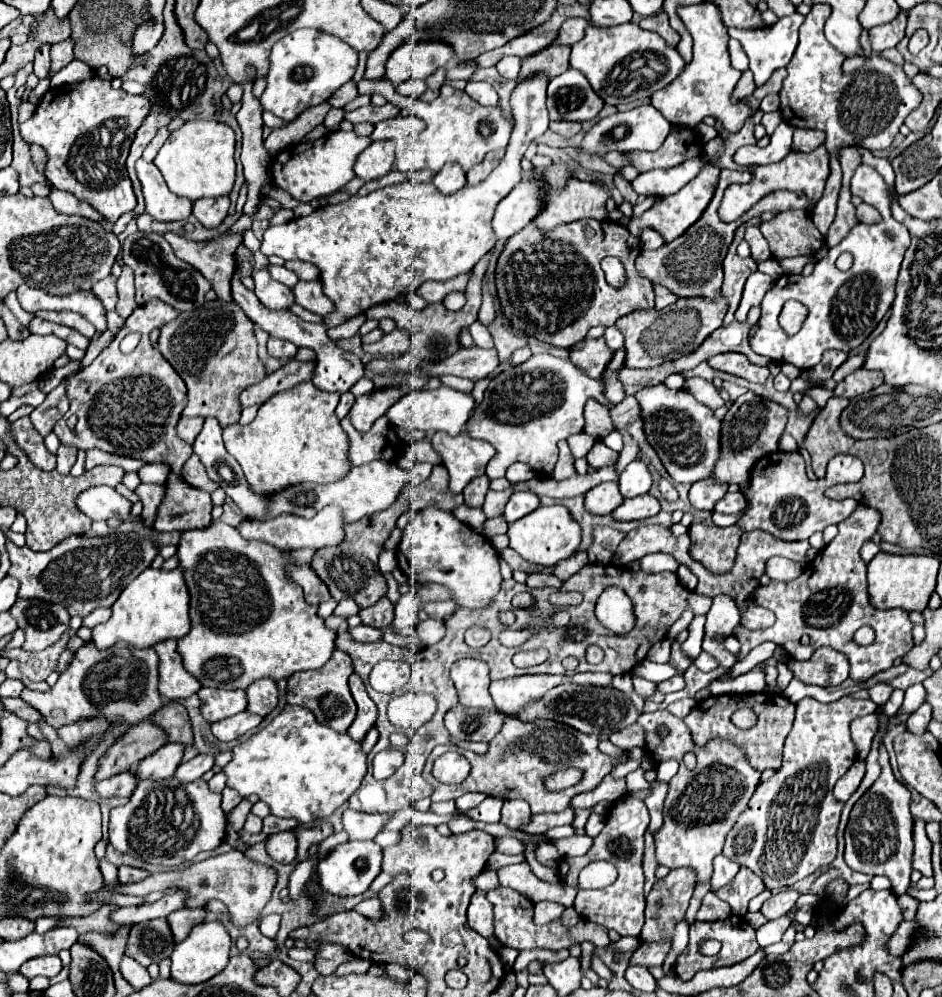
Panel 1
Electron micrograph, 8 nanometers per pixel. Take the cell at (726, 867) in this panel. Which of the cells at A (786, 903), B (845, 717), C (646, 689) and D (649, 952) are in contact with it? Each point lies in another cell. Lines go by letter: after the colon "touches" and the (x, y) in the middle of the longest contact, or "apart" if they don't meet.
A: apart
B: touches (731, 859)
C: apart
D: apart

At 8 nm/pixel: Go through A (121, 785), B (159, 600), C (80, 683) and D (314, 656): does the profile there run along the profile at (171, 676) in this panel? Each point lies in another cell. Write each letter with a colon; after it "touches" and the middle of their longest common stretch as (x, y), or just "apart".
A: apart
B: touches (164, 640)
C: touches (157, 674)
D: touches (185, 666)

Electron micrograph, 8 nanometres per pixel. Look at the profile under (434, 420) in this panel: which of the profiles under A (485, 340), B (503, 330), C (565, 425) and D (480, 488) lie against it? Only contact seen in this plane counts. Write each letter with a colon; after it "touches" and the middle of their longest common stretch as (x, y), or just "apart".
A: apart
B: apart
C: touches (469, 418)
D: apart

